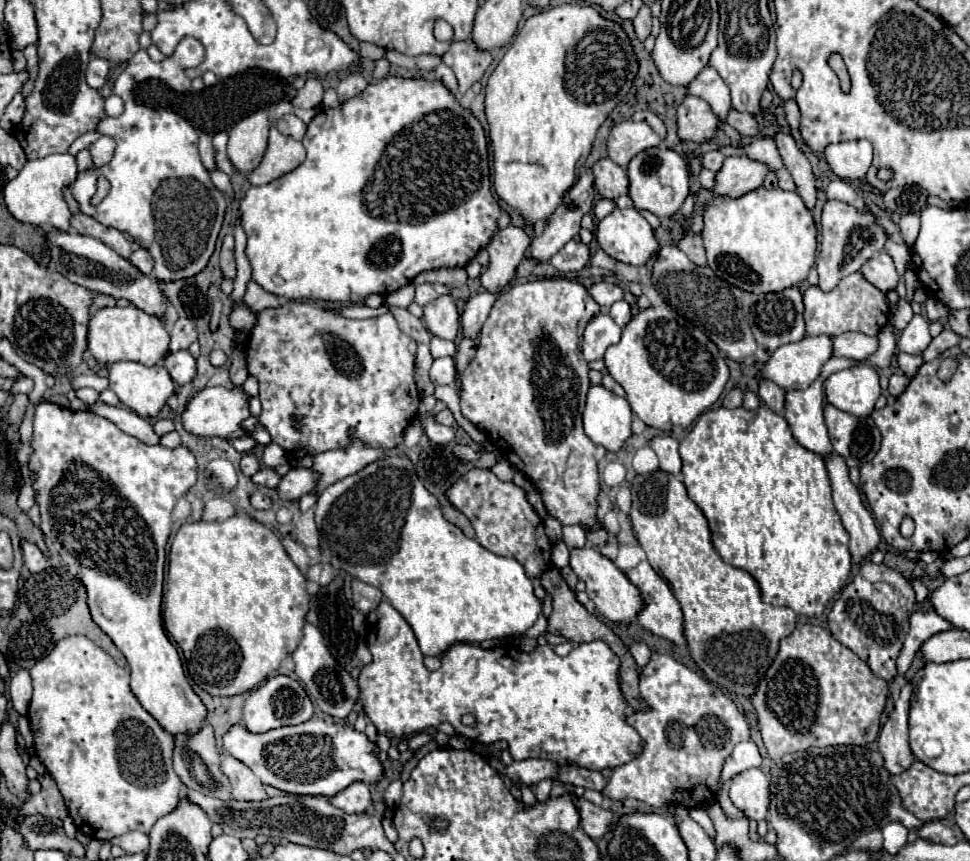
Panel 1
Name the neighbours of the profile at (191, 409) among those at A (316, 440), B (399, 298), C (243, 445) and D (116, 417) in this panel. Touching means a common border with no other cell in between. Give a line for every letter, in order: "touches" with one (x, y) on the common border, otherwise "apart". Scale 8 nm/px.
A: touches (241, 425)
B: apart
C: touches (237, 436)
D: apart

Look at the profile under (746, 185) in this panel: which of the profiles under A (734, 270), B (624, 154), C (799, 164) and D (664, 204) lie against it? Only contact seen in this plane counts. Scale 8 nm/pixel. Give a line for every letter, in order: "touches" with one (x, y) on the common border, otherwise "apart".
A: touches (739, 196)
B: apart
C: apart
D: apart

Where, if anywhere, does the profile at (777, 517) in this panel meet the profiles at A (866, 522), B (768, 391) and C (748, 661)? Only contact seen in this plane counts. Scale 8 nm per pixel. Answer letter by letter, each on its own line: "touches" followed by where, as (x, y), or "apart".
A: touches (838, 512)
B: touches (770, 408)
C: touches (727, 562)

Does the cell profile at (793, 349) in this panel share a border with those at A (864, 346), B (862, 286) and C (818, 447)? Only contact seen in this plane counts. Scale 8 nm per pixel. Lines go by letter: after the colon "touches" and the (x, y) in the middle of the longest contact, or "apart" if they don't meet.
A: touches (832, 346)
B: touches (819, 334)
C: touches (812, 381)

